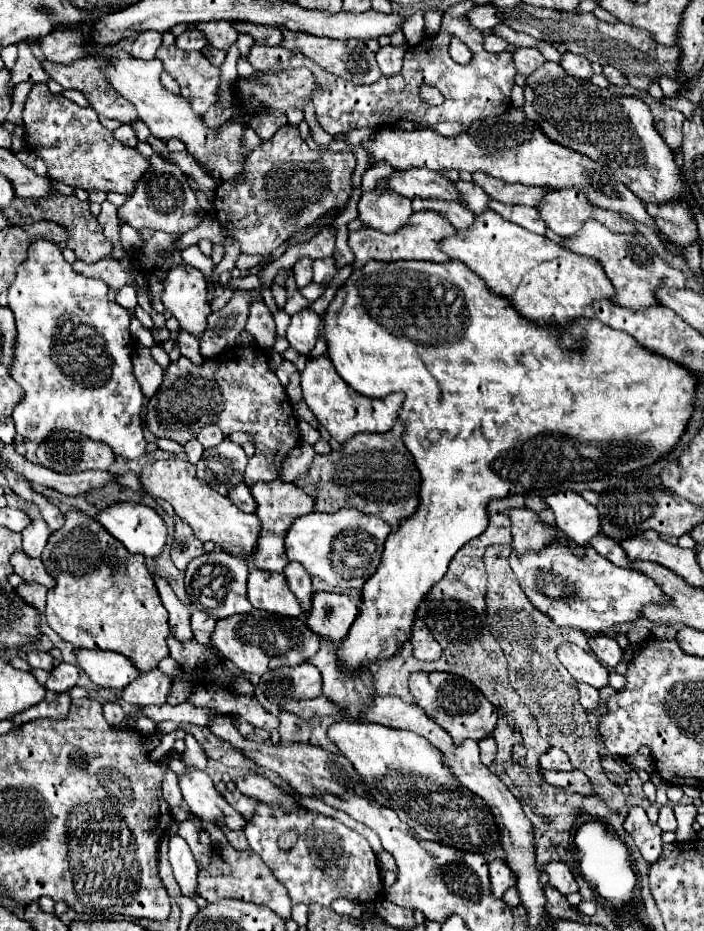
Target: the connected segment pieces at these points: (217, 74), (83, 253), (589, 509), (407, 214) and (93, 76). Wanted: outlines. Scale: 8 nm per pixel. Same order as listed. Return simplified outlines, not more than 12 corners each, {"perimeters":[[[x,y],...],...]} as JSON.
{"perimeters":[[[175,44],[155,54],[193,110],[219,100],[221,70]],[[53,192],[15,198],[5,214],[19,226],[53,220],[85,264],[113,258],[89,202]],[[573,490],[545,496],[575,544],[601,534],[595,506]],[[391,190],[367,192],[359,218],[385,234],[411,218],[411,200]],[[39,38],[27,40],[45,72],[65,90],[79,90],[91,108],[121,124],[137,110],[109,88],[93,60],[55,64]]]}

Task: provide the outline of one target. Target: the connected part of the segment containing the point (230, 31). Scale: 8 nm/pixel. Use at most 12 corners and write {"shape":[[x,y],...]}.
{"shape":[[227,20],[197,24],[209,44],[227,50],[237,30]]}

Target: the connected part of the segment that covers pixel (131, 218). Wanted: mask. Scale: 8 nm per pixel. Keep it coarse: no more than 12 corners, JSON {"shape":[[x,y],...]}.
{"shape":[[153,154],[117,216],[181,236],[207,212],[183,172]]}

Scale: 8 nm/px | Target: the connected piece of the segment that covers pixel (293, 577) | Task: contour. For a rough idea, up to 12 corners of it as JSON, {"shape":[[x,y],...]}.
{"shape":[[299,562],[283,570],[291,592],[297,596],[303,614],[311,606],[311,576]]}

